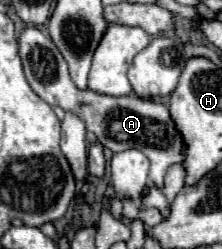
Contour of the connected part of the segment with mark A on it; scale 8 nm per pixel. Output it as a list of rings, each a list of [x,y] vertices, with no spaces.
[[[24,27],[18,37],[18,55],[22,59],[24,75],[32,87],[32,91],[44,99],[52,107],[62,107],[64,111],[72,111],[86,121],[88,131],[96,133],[100,143],[112,153],[120,153],[124,149],[140,149],[150,161],[150,181],[158,187],[164,181],[164,173],[172,163],[180,163],[184,159],[182,149],[184,141],[174,127],[174,121],[168,109],[162,103],[152,99],[142,99],[136,95],[126,97],[108,97],[94,93],[90,89],[80,91],[70,75],[62,53],[56,49],[50,37],[46,37],[38,27]]]

